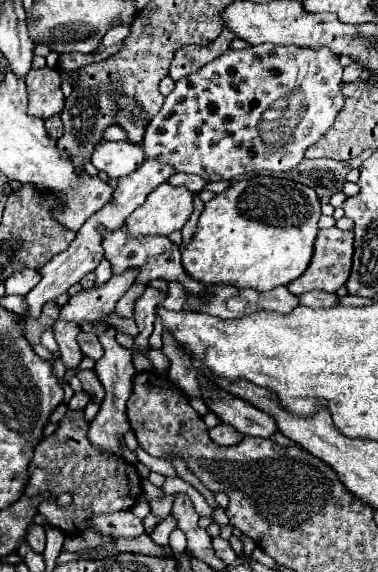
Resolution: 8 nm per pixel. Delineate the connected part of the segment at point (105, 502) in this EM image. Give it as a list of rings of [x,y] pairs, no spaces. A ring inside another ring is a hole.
[[[68,410],[60,420],[56,432],[40,440],[40,444],[34,448],[34,458],[28,466],[26,494],[34,496],[40,492],[50,492],[50,498],[40,502],[38,514],[42,514],[50,526],[60,528],[68,536],[84,532],[88,520],[98,512],[132,508],[142,494],[142,484],[136,468],[130,462],[124,462],[116,456],[112,458],[110,454],[102,454],[102,450],[94,448],[86,438],[86,430],[88,422],[84,420],[82,410]],[[64,492],[72,494],[72,502],[68,506],[60,506],[56,502],[56,498]]]

